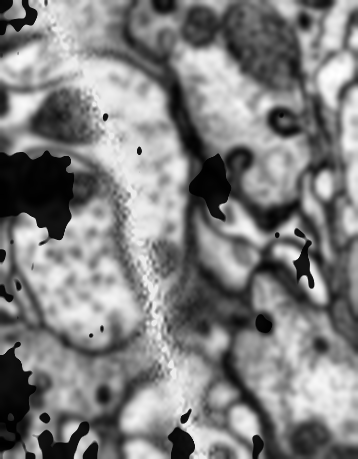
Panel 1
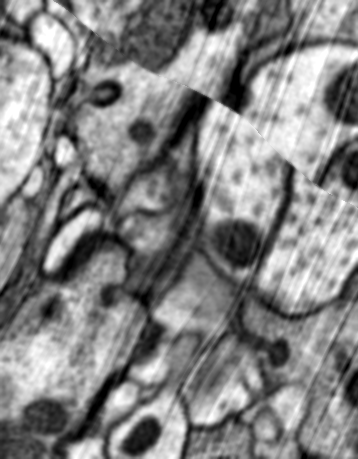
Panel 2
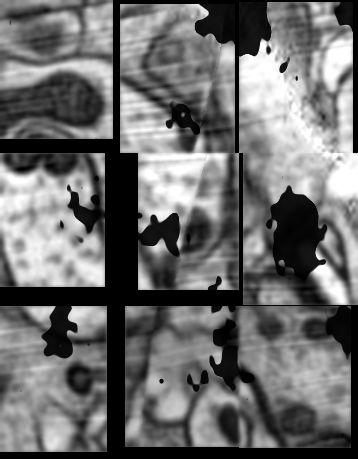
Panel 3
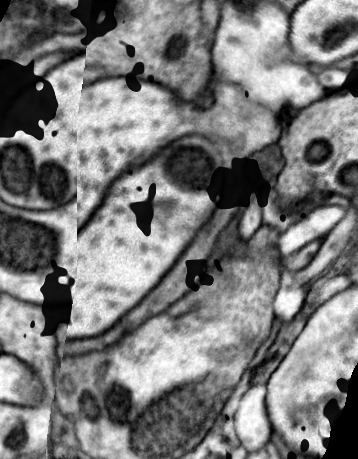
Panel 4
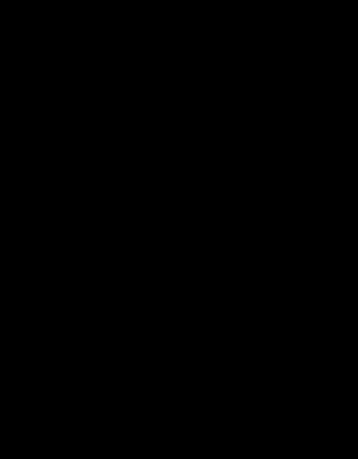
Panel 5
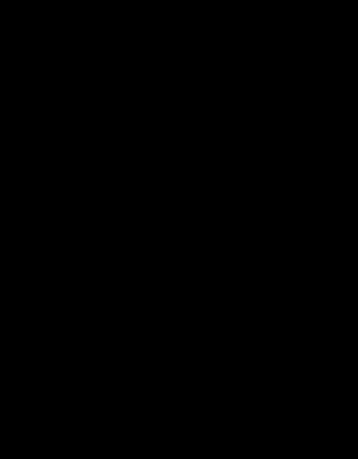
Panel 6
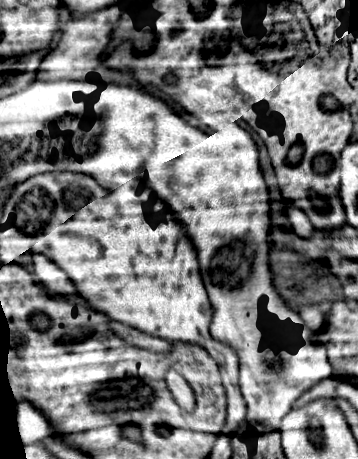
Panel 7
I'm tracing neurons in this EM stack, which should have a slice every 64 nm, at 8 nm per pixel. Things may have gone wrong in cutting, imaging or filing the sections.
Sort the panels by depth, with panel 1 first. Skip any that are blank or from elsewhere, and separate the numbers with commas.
1, 2, 3, 4, 7

